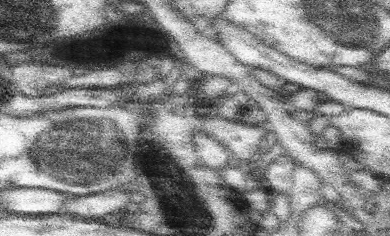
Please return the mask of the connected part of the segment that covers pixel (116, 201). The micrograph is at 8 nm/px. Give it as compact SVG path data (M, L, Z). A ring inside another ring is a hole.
M126 188L109 189L90 194L88 197L65 198L63 208L59 213L76 213L76 215L82 215L82 217L100 219L108 213L116 213L120 209L124 211L130 201L130 191Z

